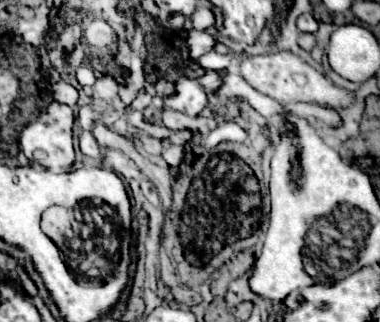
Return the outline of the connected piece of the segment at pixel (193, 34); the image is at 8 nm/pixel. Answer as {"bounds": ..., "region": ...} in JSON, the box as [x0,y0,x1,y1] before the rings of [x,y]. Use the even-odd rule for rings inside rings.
{"bounds":[186,29,216,59],"region":[[[191,29],[188,31],[186,43],[190,57],[197,59],[205,52],[211,51],[216,45],[216,40],[207,32]]]}

